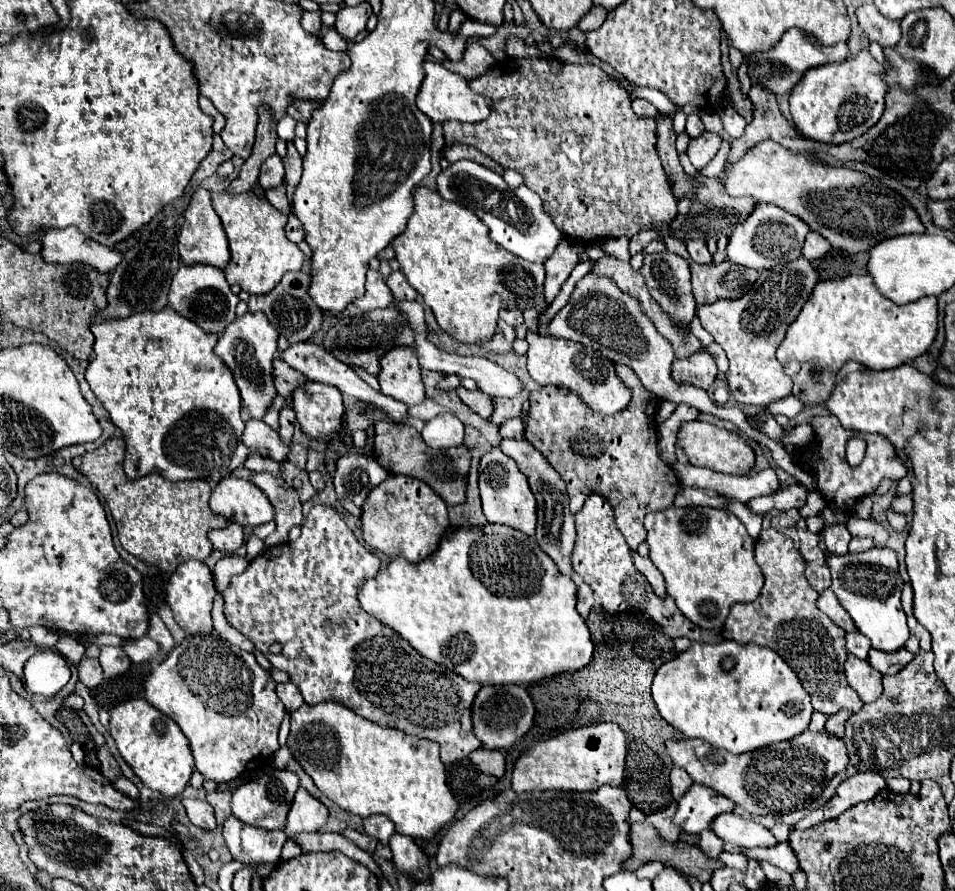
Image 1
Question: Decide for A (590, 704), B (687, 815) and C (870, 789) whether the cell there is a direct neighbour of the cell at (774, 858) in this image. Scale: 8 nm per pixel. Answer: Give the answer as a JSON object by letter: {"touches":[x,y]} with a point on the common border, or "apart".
{"A":"apart","B":"apart","C":"apart"}

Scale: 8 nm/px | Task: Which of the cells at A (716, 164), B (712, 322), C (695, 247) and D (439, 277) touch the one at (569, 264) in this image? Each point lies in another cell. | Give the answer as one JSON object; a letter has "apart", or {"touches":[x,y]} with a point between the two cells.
{"A":"apart","B":"apart","C":"apart","D":{"touches":[543,285]}}

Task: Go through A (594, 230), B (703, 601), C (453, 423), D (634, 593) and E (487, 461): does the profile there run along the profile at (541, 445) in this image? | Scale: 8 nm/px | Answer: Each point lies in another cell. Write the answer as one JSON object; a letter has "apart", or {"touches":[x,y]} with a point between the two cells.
{"A":"apart","B":{"touches":[651,512]},"C":"apart","D":{"touches":[613,515]},"E":"apart"}

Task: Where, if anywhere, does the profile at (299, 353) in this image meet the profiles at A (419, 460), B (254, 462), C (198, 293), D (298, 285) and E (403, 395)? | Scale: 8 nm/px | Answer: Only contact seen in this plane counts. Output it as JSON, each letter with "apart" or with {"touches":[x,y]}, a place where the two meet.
{"A":{"touches":[395,423]},"B":"apart","C":"apart","D":{"touches":[301,342]},"E":{"touches":[394,398]}}

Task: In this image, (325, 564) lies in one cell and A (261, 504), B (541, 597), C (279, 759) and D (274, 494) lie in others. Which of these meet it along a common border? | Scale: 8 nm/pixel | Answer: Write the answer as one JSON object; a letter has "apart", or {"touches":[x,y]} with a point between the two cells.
{"A":"apart","B":{"touches":[404,638]},"C":"apart","D":{"touches":[275,545]}}

